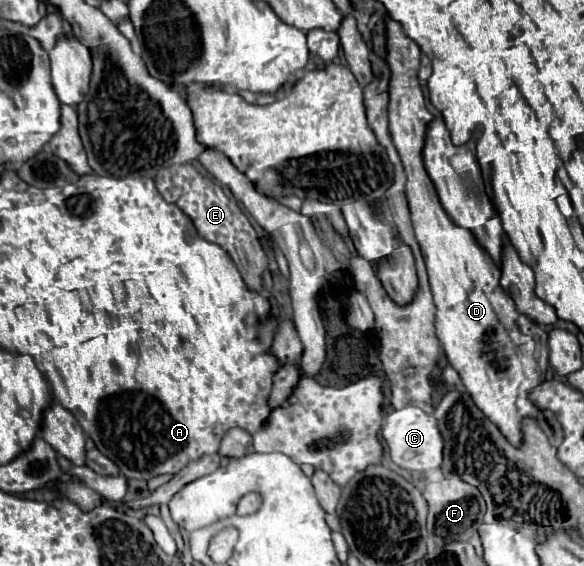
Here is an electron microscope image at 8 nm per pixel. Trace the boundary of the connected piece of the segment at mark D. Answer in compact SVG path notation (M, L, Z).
M391 17L385 19L385 31L387 31L387 65L391 69L391 79L389 79L389 133L391 139L399 151L399 157L405 167L407 175L407 185L405 185L405 195L407 203L411 209L411 221L415 229L415 239L421 247L427 275L429 275L429 285L431 293L435 299L437 307L437 319L435 319L435 329L437 337L441 341L441 347L451 363L461 375L461 381L469 395L473 397L475 405L499 427L499 431L509 439L509 443L519 445L521 443L521 419L527 415L539 415L539 409L529 401L529 391L545 381L545 371L549 365L549 345L547 345L547 333L535 325L527 315L519 313L513 299L499 287L499 277L501 269L493 263L493 259L477 245L475 237L471 231L457 227L447 213L443 211L439 197L435 193L435 187L431 179L425 173L421 151L423 151L423 141L425 141L425 131L427 123L433 119L433 115L425 107L425 97L417 79L419 71L419 59L421 51L419 45L409 39L403 31L403 27L393 21Z

